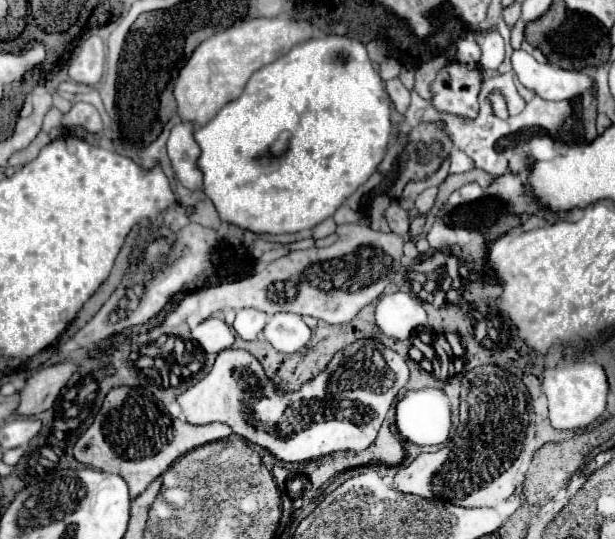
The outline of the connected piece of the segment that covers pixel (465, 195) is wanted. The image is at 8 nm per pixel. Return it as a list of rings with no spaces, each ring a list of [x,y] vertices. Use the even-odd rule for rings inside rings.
[[[466,183],[466,185],[462,185],[460,189],[456,189],[450,195],[448,203],[456,207],[456,205],[462,205],[462,203],[472,203],[472,201],[480,199],[482,195],[484,195],[484,191],[482,191],[482,187],[478,183]]]

